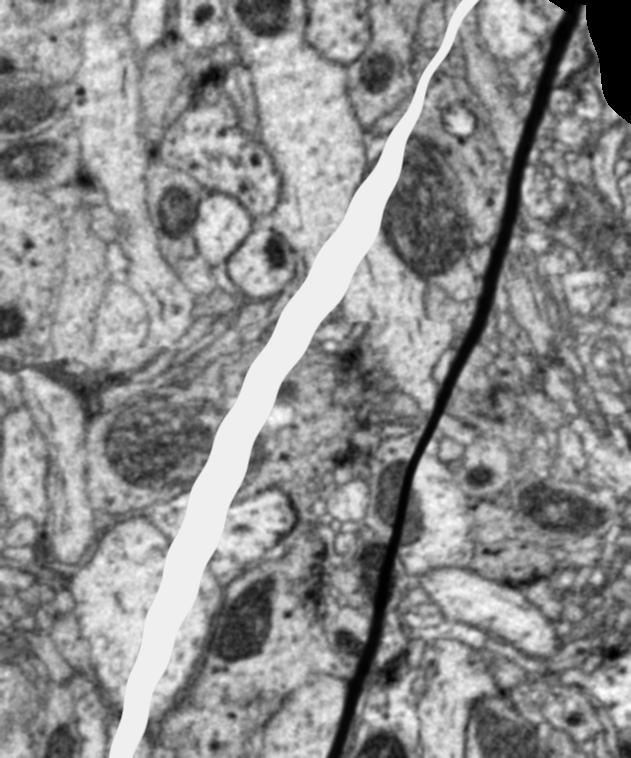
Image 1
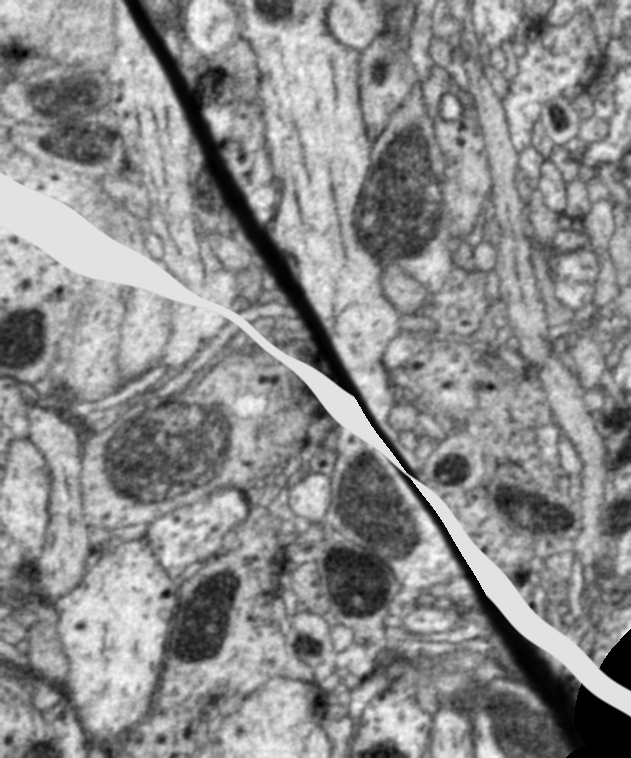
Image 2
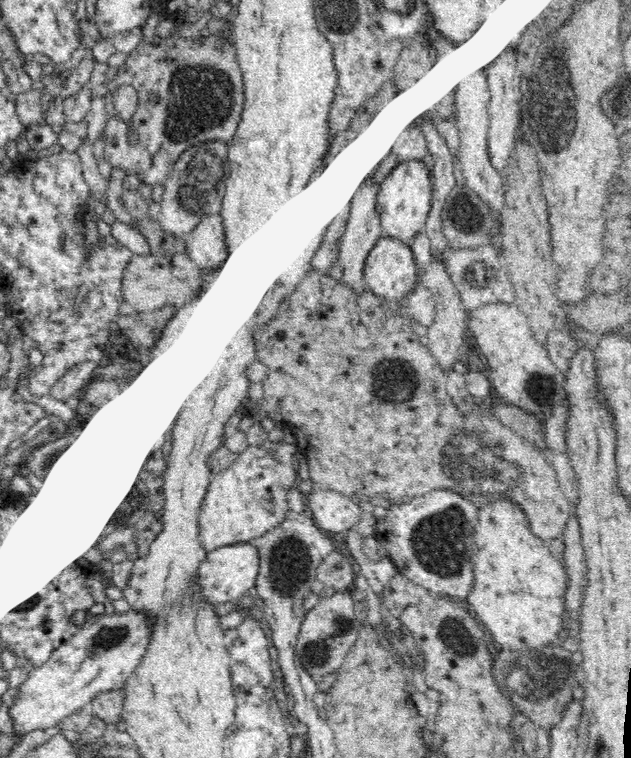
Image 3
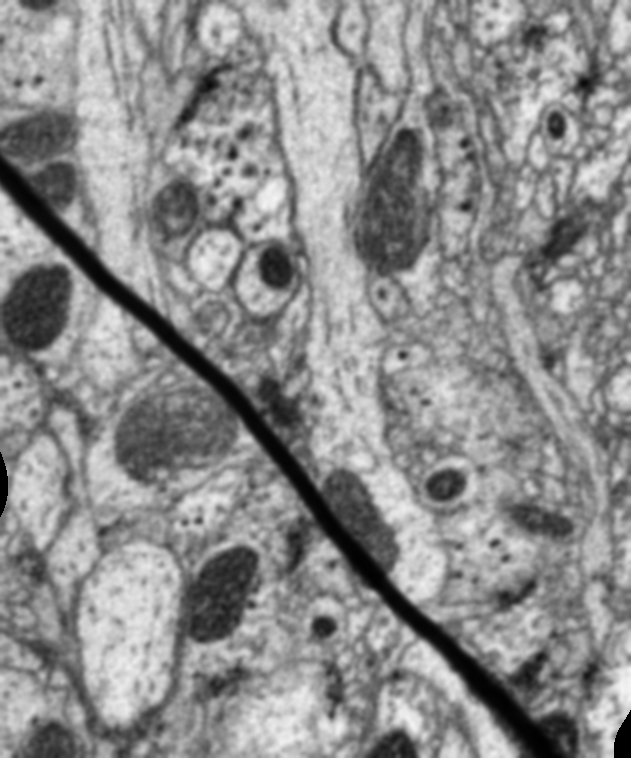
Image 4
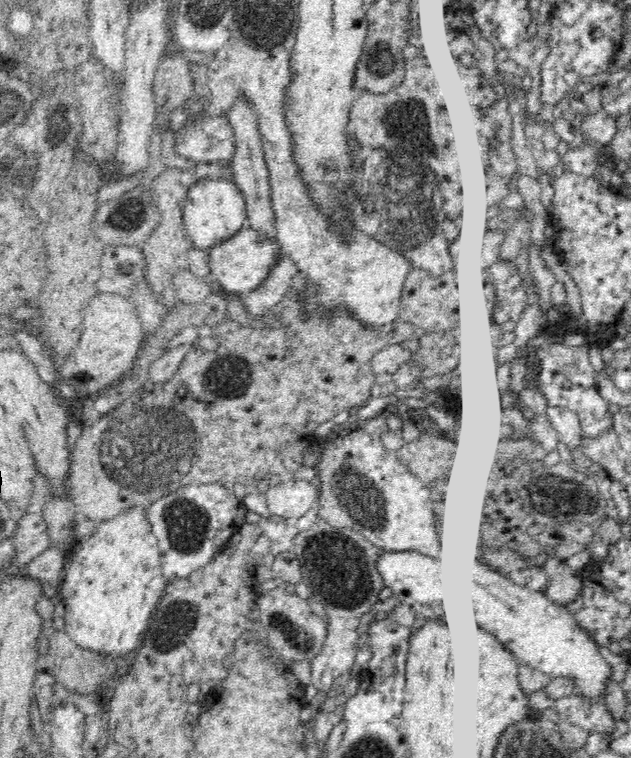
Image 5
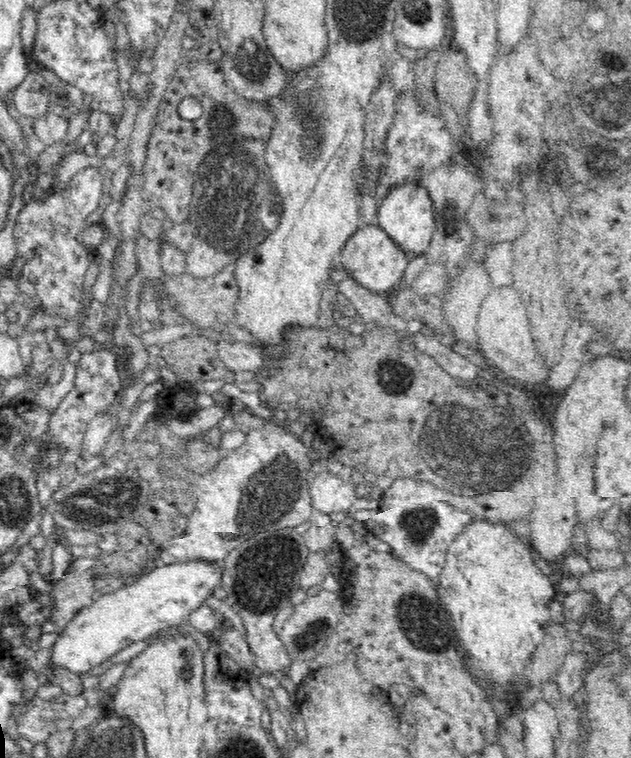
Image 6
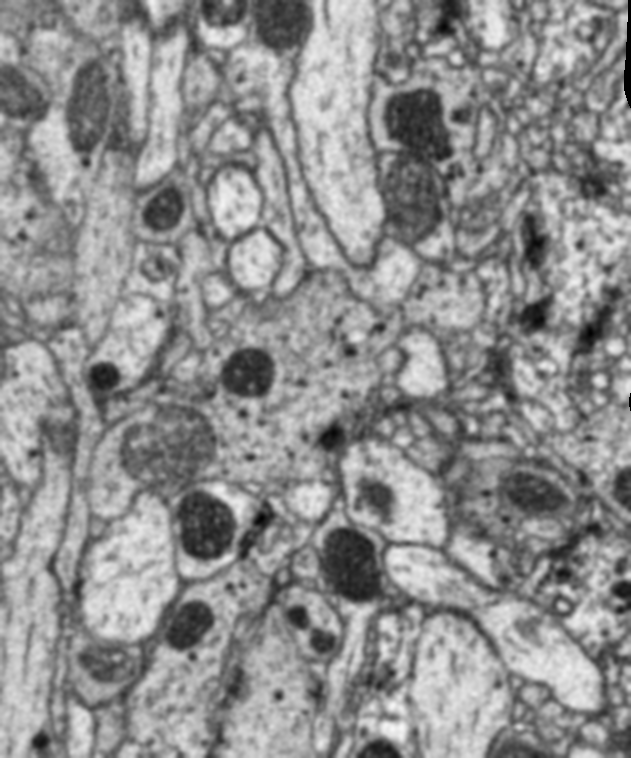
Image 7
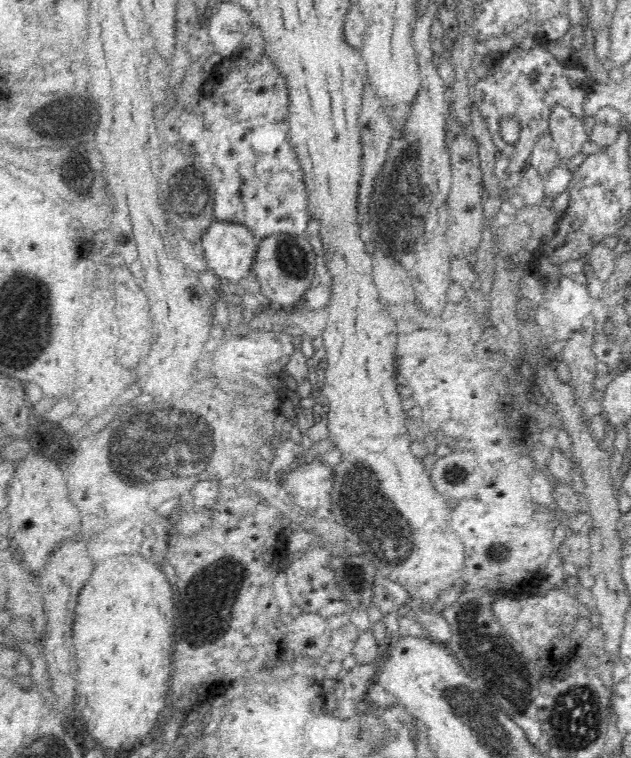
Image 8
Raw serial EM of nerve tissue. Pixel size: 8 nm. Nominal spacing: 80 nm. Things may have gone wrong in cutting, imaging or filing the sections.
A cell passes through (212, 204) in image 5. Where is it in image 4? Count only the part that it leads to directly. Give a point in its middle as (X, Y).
(214, 255)

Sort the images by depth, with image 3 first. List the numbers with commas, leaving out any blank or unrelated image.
3, 7, 5, 6, 1, 2, 4, 8

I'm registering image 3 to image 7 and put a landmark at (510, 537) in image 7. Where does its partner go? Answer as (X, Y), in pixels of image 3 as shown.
(137, 552)

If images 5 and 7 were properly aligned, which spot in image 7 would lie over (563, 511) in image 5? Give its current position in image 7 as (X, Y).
(539, 513)

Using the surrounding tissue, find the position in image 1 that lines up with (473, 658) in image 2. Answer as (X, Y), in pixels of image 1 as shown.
(456, 658)

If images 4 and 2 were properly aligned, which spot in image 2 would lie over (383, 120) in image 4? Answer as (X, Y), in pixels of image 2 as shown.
(388, 108)

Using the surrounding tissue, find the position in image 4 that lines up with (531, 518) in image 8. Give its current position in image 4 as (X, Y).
(524, 525)

